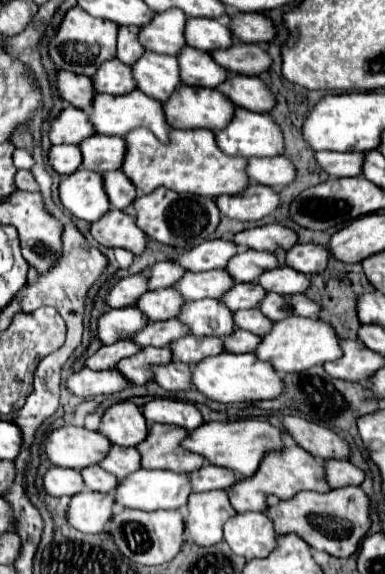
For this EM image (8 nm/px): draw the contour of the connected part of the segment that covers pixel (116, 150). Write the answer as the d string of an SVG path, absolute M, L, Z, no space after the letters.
M94 135L80 143L80 151L84 157L82 161L84 169L106 173L106 171L120 169L122 159L126 155L126 141L122 137Z

